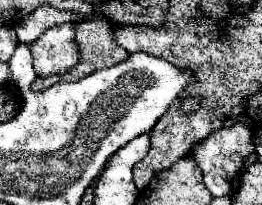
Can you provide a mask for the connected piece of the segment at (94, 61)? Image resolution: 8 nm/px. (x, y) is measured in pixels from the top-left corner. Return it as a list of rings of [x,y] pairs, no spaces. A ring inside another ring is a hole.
[[[94,17],[88,21],[76,23],[74,29],[76,29],[76,43],[80,49],[80,61],[76,63],[76,67],[68,69],[66,73],[50,75],[46,79],[38,77],[30,85],[32,91],[44,91],[50,85],[62,83],[62,81],[80,81],[82,77],[86,77],[94,71],[118,65],[120,61],[128,59],[128,53],[112,41],[114,25],[108,19]]]

